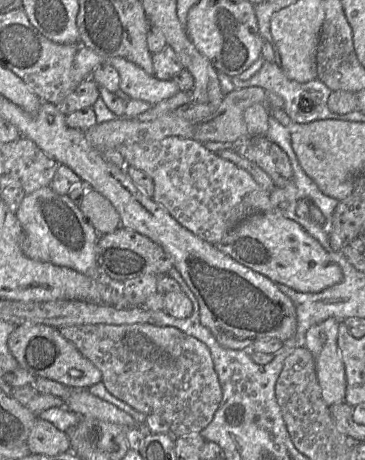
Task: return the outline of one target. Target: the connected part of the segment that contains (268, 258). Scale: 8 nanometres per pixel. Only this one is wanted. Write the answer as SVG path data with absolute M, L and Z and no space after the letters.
M274 211L248 217L229 231L215 246L274 283L288 286L298 292L320 292L340 283L343 278L339 265L315 238L295 221Z

